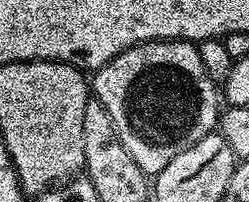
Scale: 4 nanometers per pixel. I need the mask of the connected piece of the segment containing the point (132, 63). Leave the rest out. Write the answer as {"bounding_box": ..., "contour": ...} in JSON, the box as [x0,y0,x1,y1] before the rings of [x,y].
{"bounding_box":[94,40,221,177],"contour":[[[150,40],[127,48],[98,68],[94,76],[94,99],[109,110],[125,150],[148,177],[158,176],[181,150],[189,150],[193,142],[201,142],[216,131],[221,92],[201,63],[198,47],[190,40]]]}

